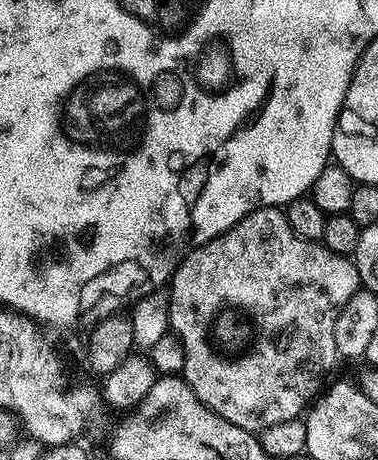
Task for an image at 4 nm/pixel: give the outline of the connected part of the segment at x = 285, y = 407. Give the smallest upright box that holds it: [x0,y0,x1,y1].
[167,206,362,432]

